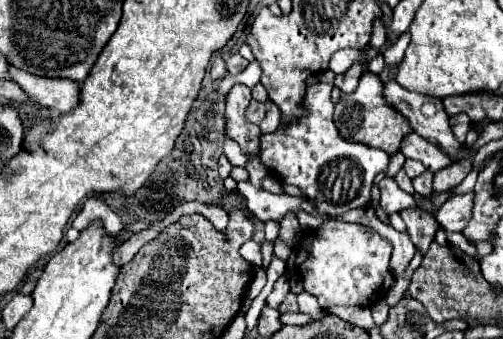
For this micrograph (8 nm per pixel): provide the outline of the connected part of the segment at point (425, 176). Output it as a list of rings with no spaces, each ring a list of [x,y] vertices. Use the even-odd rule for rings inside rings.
[[[424,171],[422,175],[418,175],[416,179],[412,179],[412,185],[414,185],[414,191],[422,197],[428,197],[432,193],[432,173],[430,171]]]

